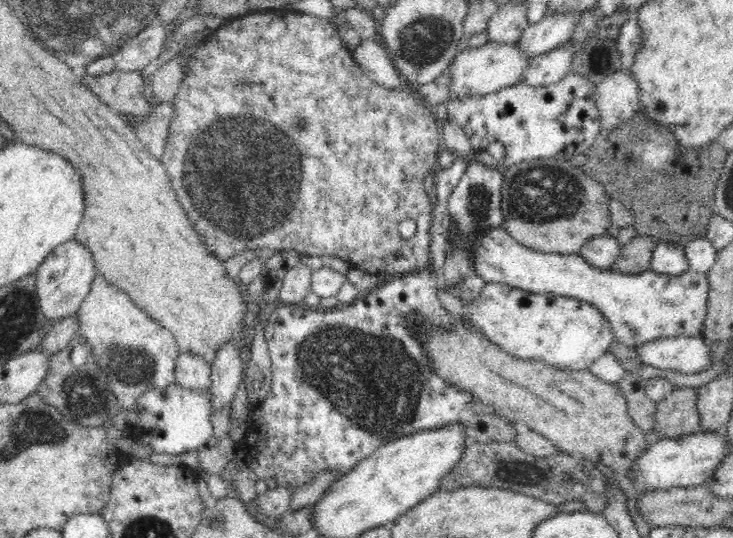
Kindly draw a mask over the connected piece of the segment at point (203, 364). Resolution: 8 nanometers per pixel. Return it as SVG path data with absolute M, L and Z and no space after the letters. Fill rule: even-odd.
M181 352L175 364L176 383L184 389L206 392L211 386L211 366L200 355Z

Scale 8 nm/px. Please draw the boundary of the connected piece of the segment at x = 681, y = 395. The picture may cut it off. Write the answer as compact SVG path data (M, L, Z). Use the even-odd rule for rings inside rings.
M673 388L657 404L652 439L675 439L702 430L697 409L697 388Z

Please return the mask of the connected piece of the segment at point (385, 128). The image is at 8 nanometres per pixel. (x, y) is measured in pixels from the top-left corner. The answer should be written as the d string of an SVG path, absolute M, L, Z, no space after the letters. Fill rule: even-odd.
M287 8L253 11L225 20L207 38L204 46L200 46L189 56L182 84L173 98L173 105L175 115L168 128L169 135L160 161L167 170L170 184L178 194L178 200L186 210L194 230L214 257L227 261L243 251L270 248L274 252L296 251L302 256L340 258L352 267L362 269L364 273L371 275L382 273L384 276L387 274L400 276L429 268L432 241L430 230L432 230L434 208L430 197L424 191L424 178L428 173L433 173L432 167L438 162L438 125L440 124L434 111L430 111L424 105L415 87L403 81L396 90L392 90L368 78L354 60L353 53L344 46L336 26L330 21ZM264 68L268 68L268 78L256 78L260 72L266 72ZM246 146L248 150L250 146L260 148L260 152L256 154L260 156L260 162L240 164L246 162ZM407 218L416 221L416 233L410 240L404 240L398 231L400 222Z

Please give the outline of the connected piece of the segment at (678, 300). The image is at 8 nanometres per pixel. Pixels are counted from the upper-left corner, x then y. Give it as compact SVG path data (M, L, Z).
M496 227L483 233L480 231L471 244L472 255L474 255L474 271L484 282L501 283L534 294L536 292L550 293L588 302L597 310L600 310L600 313L608 319L615 340L624 343L626 346L636 347L645 342L661 338L702 335L704 320L708 315L708 292L710 290L709 278L704 273L688 270L680 276L670 276L654 273L650 269L641 274L621 274L610 269L596 269L590 266L580 253L562 255L527 248L516 242L507 233L505 227Z

